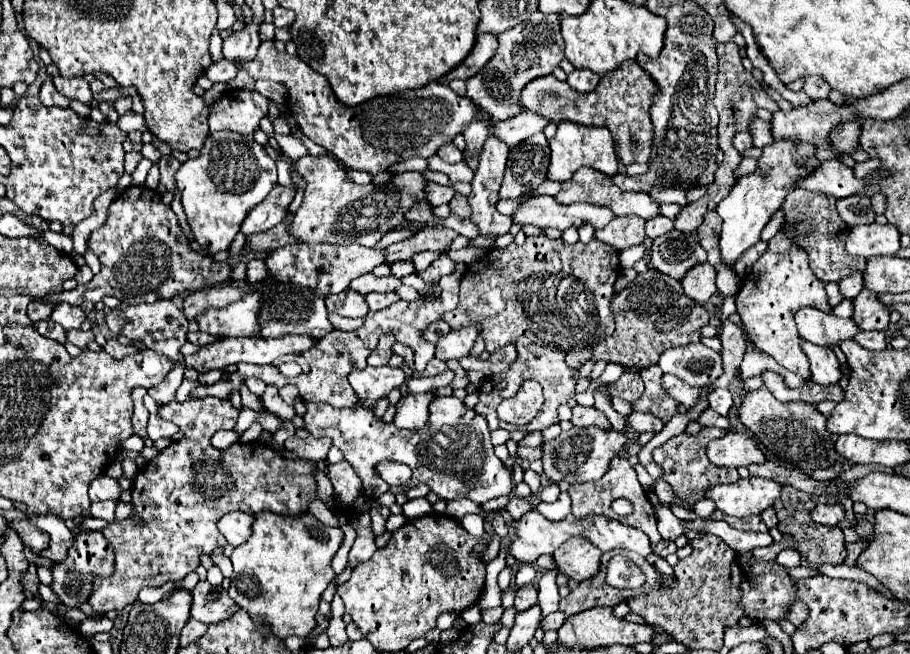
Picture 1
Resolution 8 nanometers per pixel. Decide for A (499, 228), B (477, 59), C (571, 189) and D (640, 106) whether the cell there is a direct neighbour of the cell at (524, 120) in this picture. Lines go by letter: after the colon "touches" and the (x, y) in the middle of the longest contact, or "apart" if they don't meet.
A: touches (496, 136)
B: apart
C: apart
D: touches (537, 115)

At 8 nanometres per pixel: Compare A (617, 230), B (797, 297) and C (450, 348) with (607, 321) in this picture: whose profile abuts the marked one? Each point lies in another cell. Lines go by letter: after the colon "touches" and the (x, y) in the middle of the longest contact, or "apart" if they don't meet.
A: touches (607, 244)
B: apart
C: touches (467, 325)

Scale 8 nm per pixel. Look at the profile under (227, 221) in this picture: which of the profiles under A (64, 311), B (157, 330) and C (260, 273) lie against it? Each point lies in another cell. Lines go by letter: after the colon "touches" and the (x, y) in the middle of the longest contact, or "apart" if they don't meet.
A: apart
B: apart
C: apart

